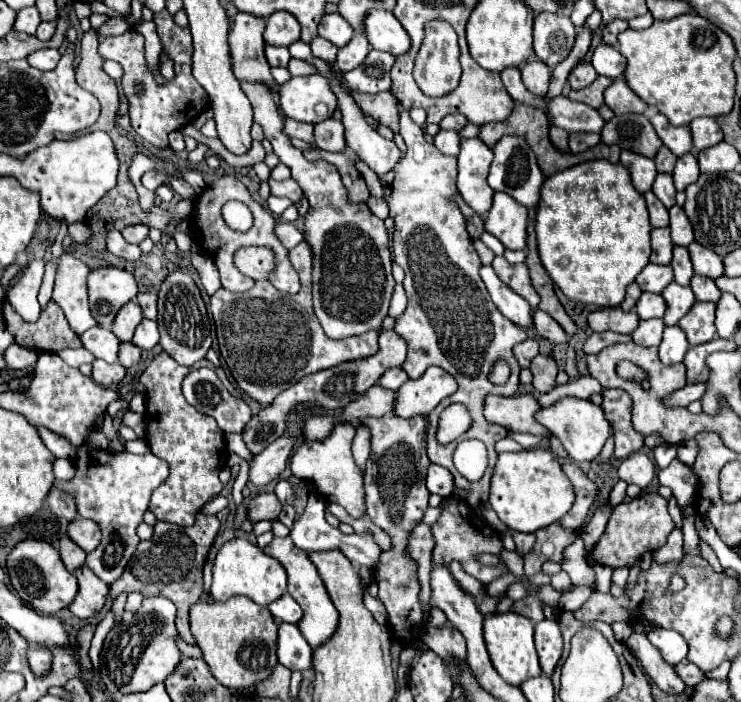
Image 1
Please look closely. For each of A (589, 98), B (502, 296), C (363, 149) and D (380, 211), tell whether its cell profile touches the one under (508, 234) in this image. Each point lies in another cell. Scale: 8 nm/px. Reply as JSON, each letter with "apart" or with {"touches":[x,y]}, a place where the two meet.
{"A":"apart","B":"apart","C":"apart","D":"apart"}

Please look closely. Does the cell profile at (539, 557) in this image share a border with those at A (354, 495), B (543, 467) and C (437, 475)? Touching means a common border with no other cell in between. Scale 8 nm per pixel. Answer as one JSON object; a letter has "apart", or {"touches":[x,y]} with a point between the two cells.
{"A":"apart","B":{"touches":[547,526]},"C":"apart"}

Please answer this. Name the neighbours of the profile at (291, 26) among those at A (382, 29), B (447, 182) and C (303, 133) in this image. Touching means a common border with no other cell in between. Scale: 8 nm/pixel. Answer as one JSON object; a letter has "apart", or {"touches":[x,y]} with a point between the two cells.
{"A":"apart","B":"apart","C":"apart"}

